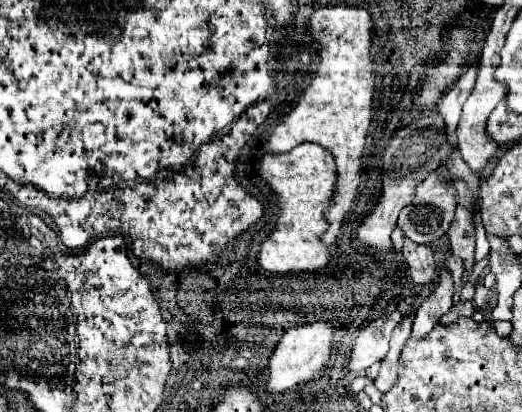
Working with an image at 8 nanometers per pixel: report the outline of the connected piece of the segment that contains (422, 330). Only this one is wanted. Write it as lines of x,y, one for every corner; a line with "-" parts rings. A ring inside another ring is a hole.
436,287
436,291
416,311
412,339
418,341
424,335
428,335
434,329
434,325
440,323
440,319
448,313
450,307
452,307
452,297
448,297
448,287

